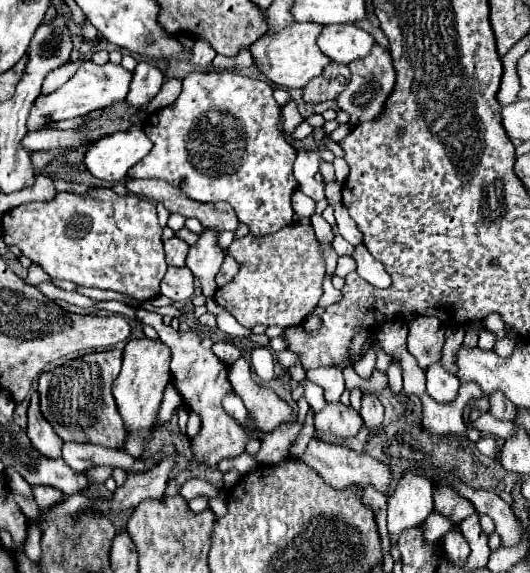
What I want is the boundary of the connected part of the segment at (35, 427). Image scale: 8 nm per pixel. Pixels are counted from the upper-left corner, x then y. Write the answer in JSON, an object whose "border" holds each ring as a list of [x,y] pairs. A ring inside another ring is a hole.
{"border":[[[39,393],[31,395],[31,403],[29,403],[29,427],[27,427],[27,437],[31,439],[33,447],[47,459],[59,459],[61,457],[61,447],[63,447],[63,439],[59,439],[59,435],[53,431],[51,423],[43,417],[41,409],[39,409]]]}

